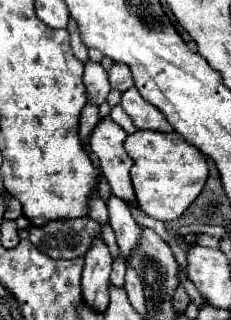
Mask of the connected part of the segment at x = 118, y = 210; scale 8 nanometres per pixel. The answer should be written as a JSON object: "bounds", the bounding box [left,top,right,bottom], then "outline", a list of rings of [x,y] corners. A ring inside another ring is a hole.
{"bounds":[106,194,140,258],"outline":[[[114,194],[106,200],[106,206],[108,206],[108,216],[110,216],[108,222],[114,228],[114,234],[116,234],[116,240],[118,240],[118,248],[128,258],[130,250],[136,248],[136,244],[138,244],[138,236],[140,236],[138,228],[140,226],[132,218],[132,214],[128,210],[128,204],[124,200],[116,198]]]}

